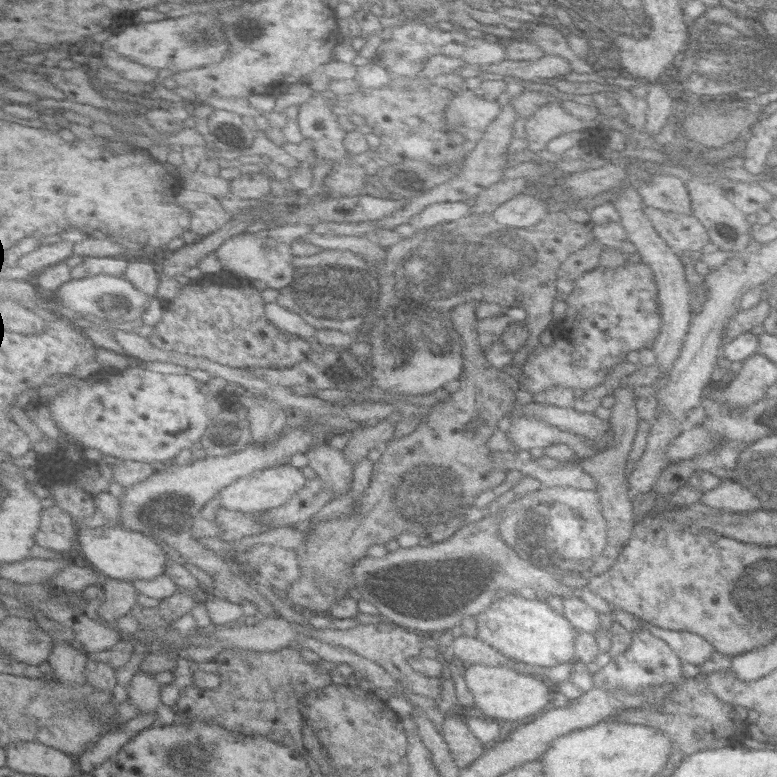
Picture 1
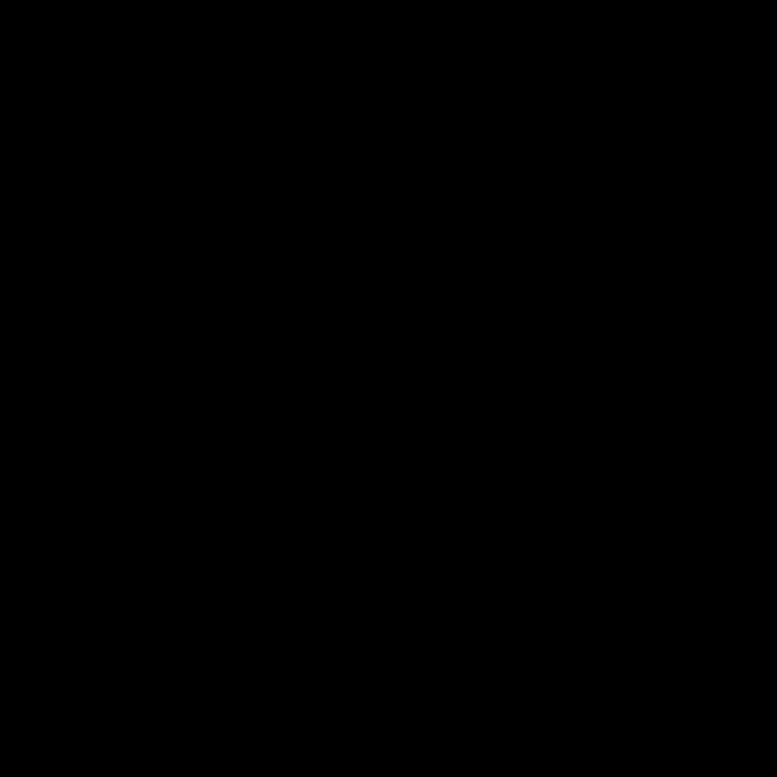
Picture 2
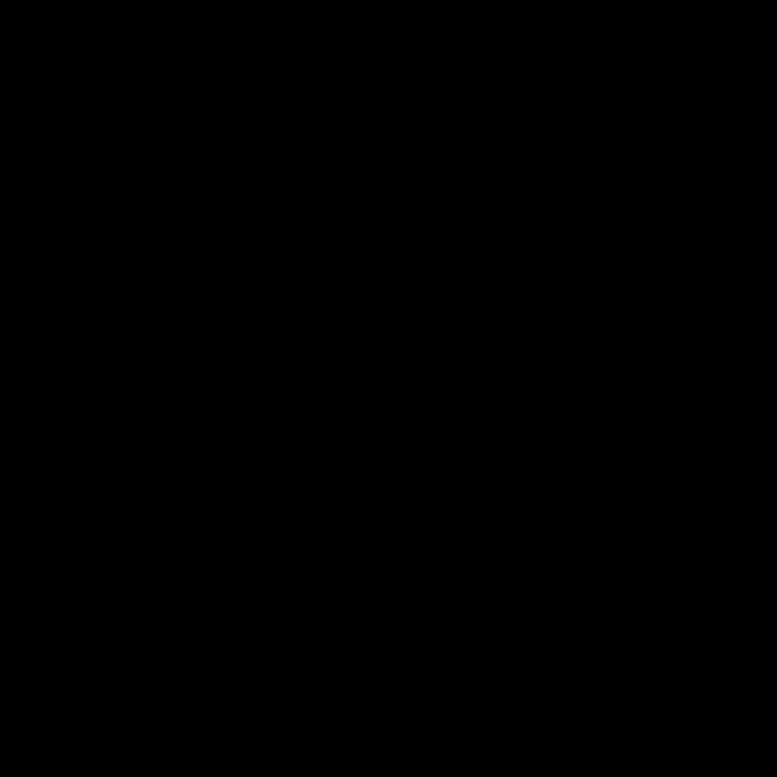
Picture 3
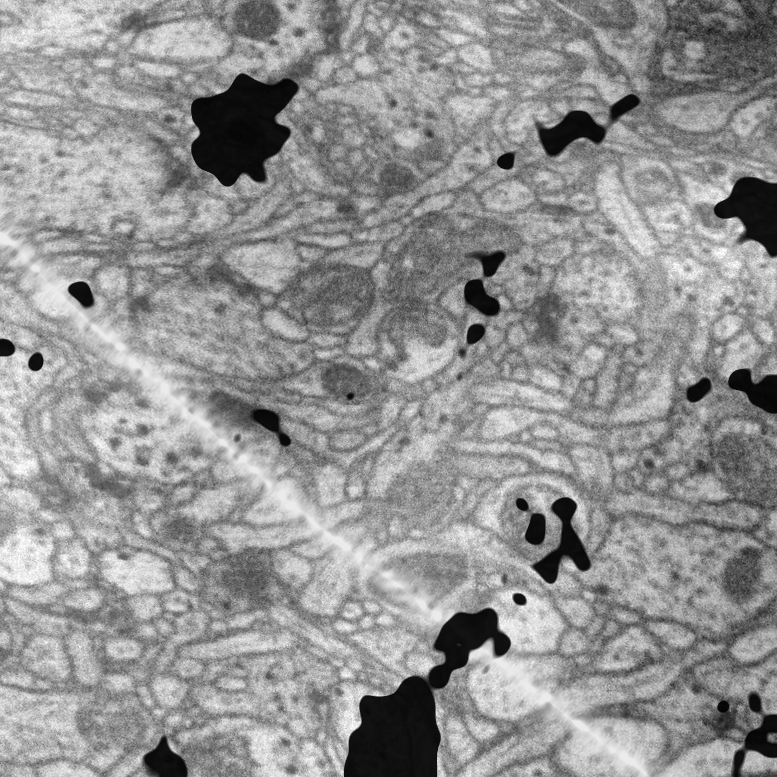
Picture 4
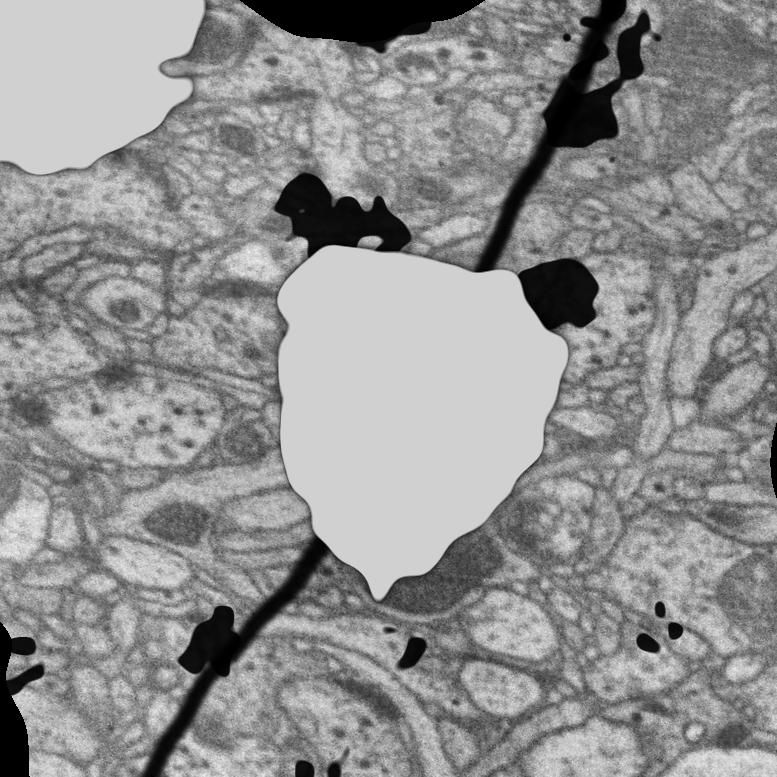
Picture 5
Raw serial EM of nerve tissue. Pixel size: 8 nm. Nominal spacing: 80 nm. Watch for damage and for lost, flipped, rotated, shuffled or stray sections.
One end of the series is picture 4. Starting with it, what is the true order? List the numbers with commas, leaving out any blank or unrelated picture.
4, 1, 5

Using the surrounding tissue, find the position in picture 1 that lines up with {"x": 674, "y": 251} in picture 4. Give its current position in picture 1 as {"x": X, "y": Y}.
{"x": 691, "y": 270}

